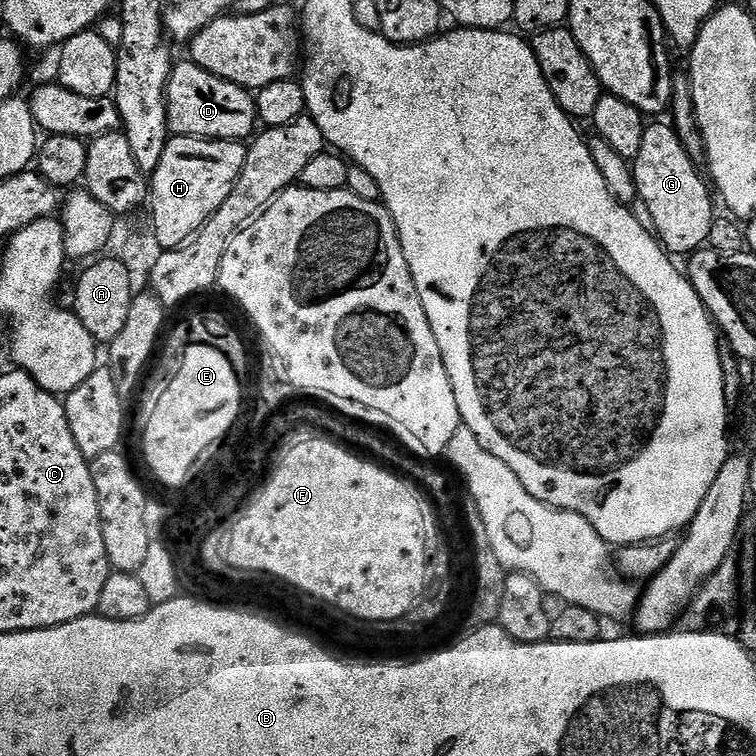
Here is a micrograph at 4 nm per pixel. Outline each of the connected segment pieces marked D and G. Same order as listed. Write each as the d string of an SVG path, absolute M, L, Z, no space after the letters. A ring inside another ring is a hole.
M177 63L168 79L166 95L168 130L172 136L197 136L203 140L244 142L257 131L258 117L253 93L234 82L202 70L197 64Z
M652 122L645 127L642 150L638 150L638 158L632 164L632 173L636 175L636 194L639 203L644 203L644 208L652 219L651 227L655 235L676 258L687 257L707 245L714 219L713 193L710 191L709 181L702 172L700 177L696 168L699 168L697 161L690 158L671 123Z

